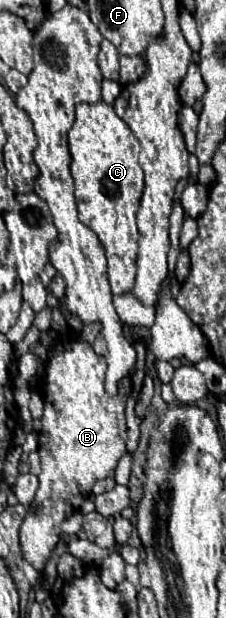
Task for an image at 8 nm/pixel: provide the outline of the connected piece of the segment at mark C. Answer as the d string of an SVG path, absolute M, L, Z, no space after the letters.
M100 101L76 105L76 121L68 131L68 149L72 159L70 171L76 183L78 217L98 235L106 249L110 289L114 295L132 291L138 241L136 209L144 191L144 171L138 163L140 145L126 123L116 117L114 109Z

